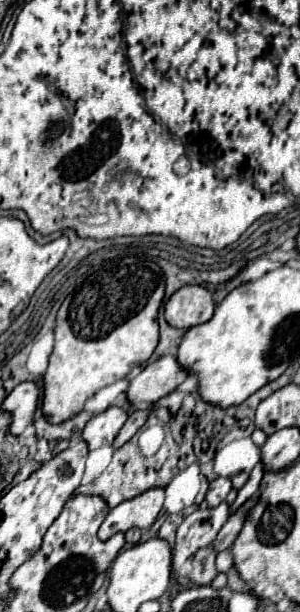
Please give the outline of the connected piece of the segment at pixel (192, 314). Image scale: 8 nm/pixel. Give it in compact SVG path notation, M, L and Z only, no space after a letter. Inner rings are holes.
M199 285L181 287L165 305L165 319L171 327L189 329L207 323L213 317L215 303L211 293Z

